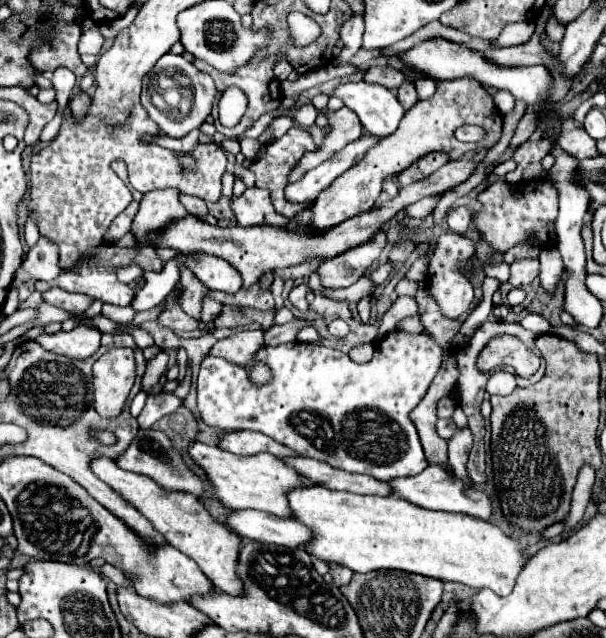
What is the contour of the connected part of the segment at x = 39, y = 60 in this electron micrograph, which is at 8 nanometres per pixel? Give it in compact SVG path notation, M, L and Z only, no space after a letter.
M77 22L62 23L62 27L54 27L54 35L48 37L48 43L40 47L30 61L40 71L54 71L56 67L68 67L74 75L82 77L88 67L82 63L78 55L78 41L82 34Z

